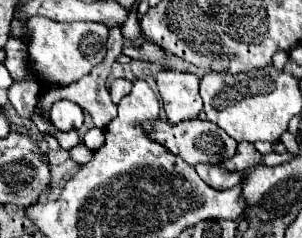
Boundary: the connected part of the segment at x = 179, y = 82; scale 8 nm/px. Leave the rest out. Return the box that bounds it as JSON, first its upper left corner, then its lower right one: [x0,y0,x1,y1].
[156,70,202,124]

